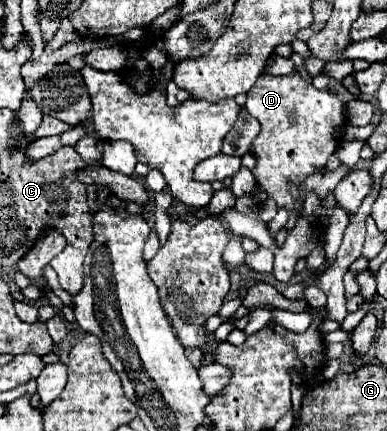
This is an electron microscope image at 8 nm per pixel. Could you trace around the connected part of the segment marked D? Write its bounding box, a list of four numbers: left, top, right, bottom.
[245,72,345,210]

